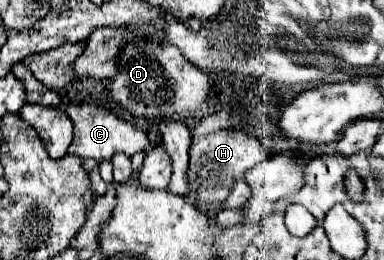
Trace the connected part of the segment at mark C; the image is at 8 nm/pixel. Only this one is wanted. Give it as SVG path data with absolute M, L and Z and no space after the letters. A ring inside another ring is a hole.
M67 105L67 115L73 121L73 143L69 147L71 155L79 155L79 157L91 157L97 161L103 159L111 159L115 153L125 153L127 157L131 157L133 153L145 151L149 145L149 139L143 131L135 129L129 121L115 117L109 109L99 107L99 105Z

